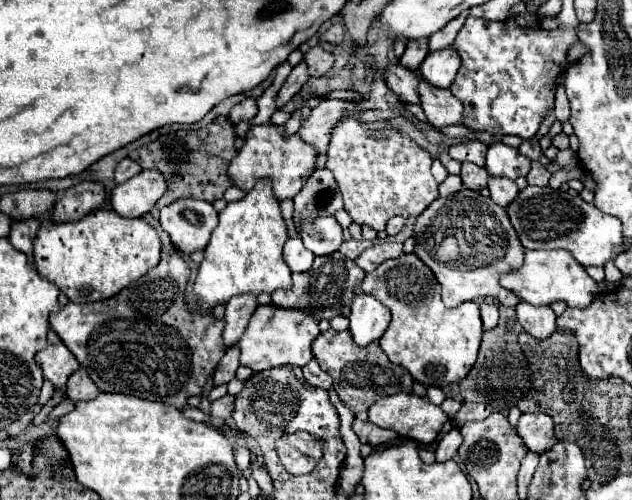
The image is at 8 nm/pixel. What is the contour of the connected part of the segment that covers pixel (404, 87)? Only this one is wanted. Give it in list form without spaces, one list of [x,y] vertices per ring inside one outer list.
[[[390,63],[386,65],[386,83],[388,87],[400,95],[400,99],[404,103],[412,103],[412,105],[420,105],[420,97],[418,97],[418,91],[416,91],[416,75],[412,71],[408,71],[404,65],[400,63]]]

